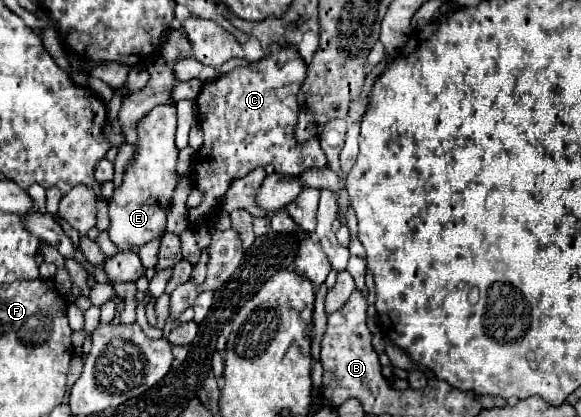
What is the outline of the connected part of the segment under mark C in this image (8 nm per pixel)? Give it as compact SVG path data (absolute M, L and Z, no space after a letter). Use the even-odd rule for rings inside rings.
M282 46L278 52L268 54L266 58L258 62L250 62L246 66L238 66L228 74L222 74L214 82L206 82L200 96L198 96L198 118L200 118L200 128L204 132L204 144L196 154L196 188L202 190L204 202L198 208L190 210L188 220L192 226L200 226L202 222L208 222L212 218L210 210L218 208L228 186L232 180L246 176L254 168L264 168L268 164L276 166L276 172L286 174L286 176L298 176L308 168L324 168L326 166L326 156L320 148L318 138L306 140L306 144L298 144L294 140L294 124L298 122L298 88L302 86L302 80L306 78L306 62L298 54L294 46Z

